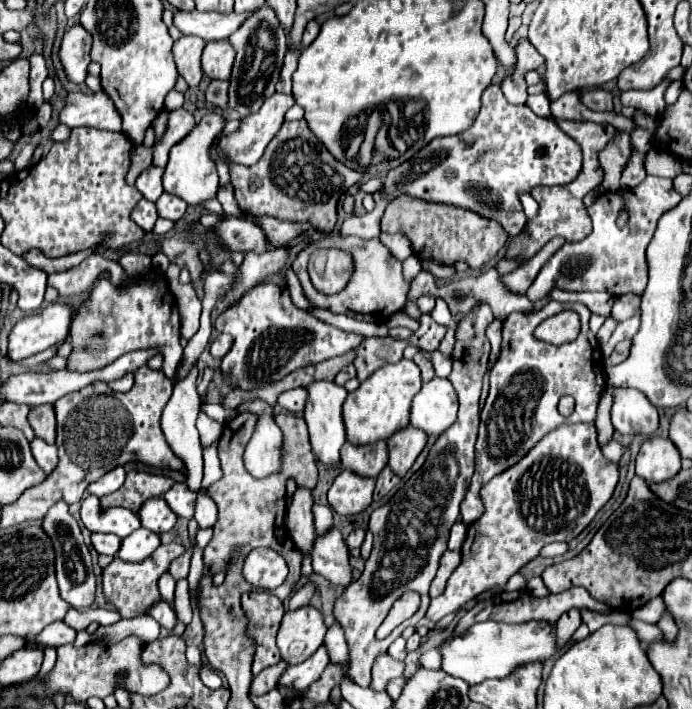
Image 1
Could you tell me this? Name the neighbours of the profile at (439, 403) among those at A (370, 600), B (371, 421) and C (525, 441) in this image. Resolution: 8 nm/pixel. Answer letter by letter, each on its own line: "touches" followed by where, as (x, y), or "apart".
A: touches (458, 406)
B: touches (411, 402)
C: apart

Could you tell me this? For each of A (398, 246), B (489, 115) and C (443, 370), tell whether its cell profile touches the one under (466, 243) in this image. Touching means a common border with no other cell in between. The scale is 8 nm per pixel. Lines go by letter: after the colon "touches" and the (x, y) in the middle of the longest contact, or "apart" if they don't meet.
A: touches (403, 235)
B: touches (456, 206)
C: apart

